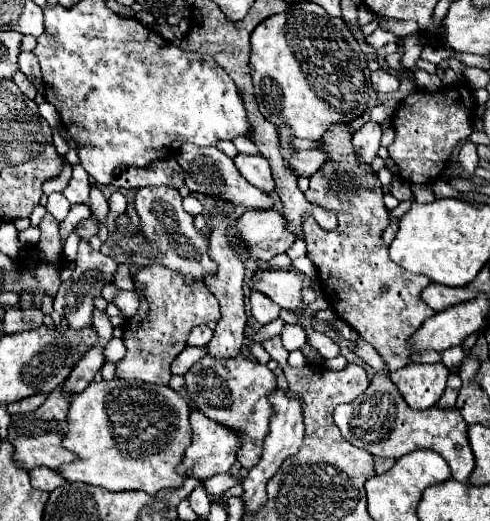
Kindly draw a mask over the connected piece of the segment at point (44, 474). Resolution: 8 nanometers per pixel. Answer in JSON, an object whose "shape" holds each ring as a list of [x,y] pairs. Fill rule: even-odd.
{"shape":[[[36,467],[36,469],[32,469],[30,471],[30,481],[32,481],[34,489],[48,491],[48,493],[66,483],[66,479],[58,471],[48,469],[48,467]]]}

